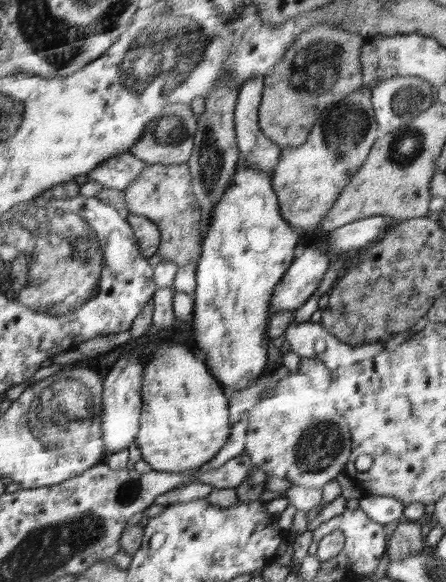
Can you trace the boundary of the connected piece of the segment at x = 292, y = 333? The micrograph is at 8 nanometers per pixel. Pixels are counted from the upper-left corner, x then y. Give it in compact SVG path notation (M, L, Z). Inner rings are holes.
M315 322L290 323L284 335L291 350L301 357L317 359L330 369L340 369L372 358L384 351L384 345L344 345Z

